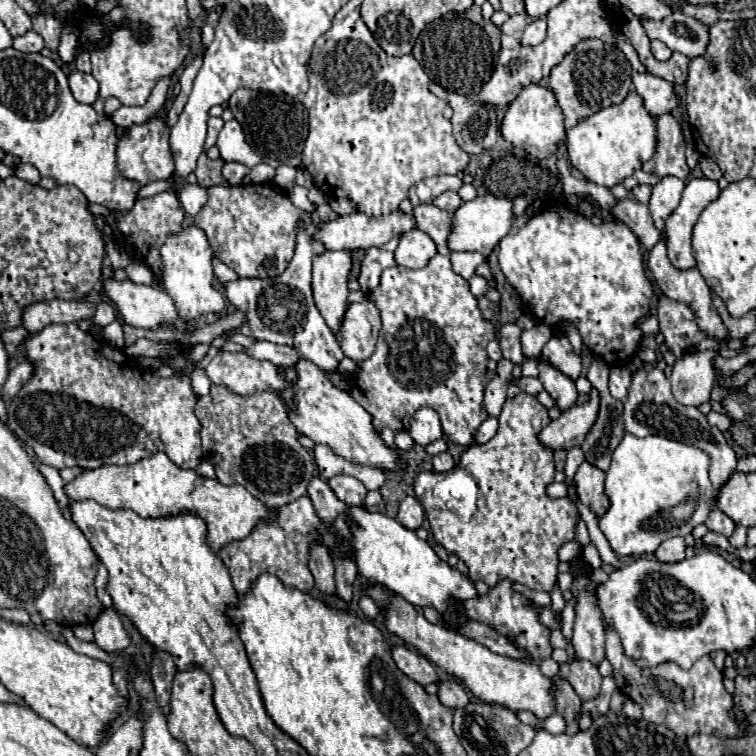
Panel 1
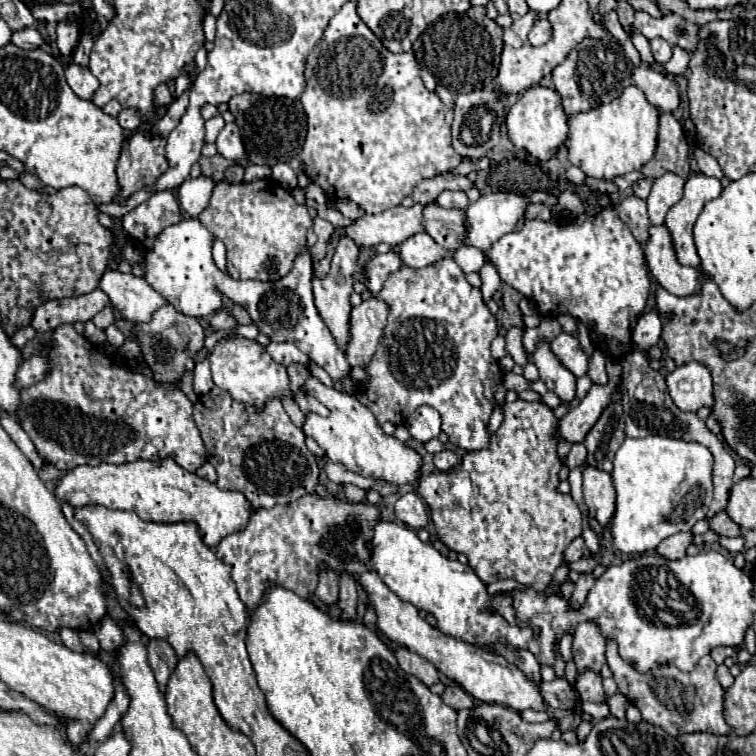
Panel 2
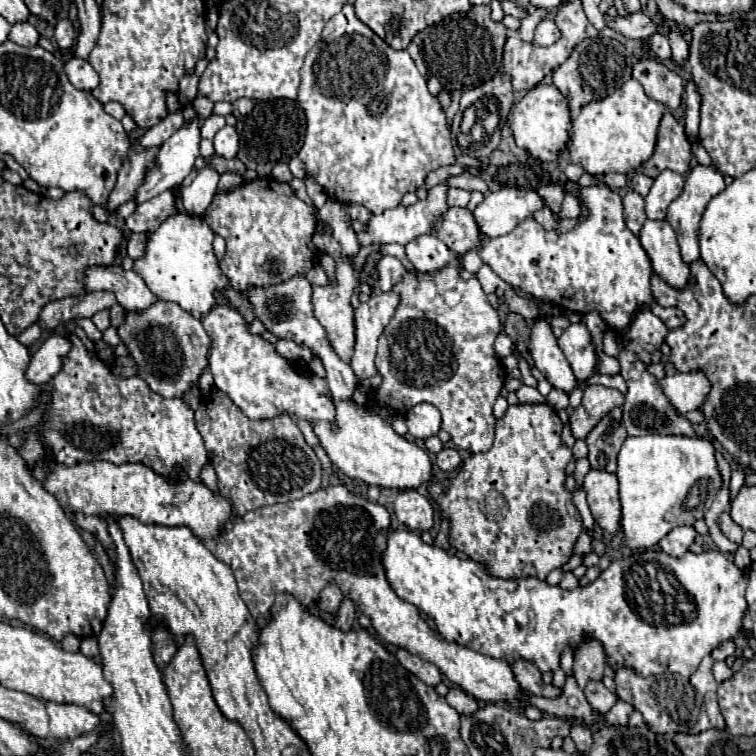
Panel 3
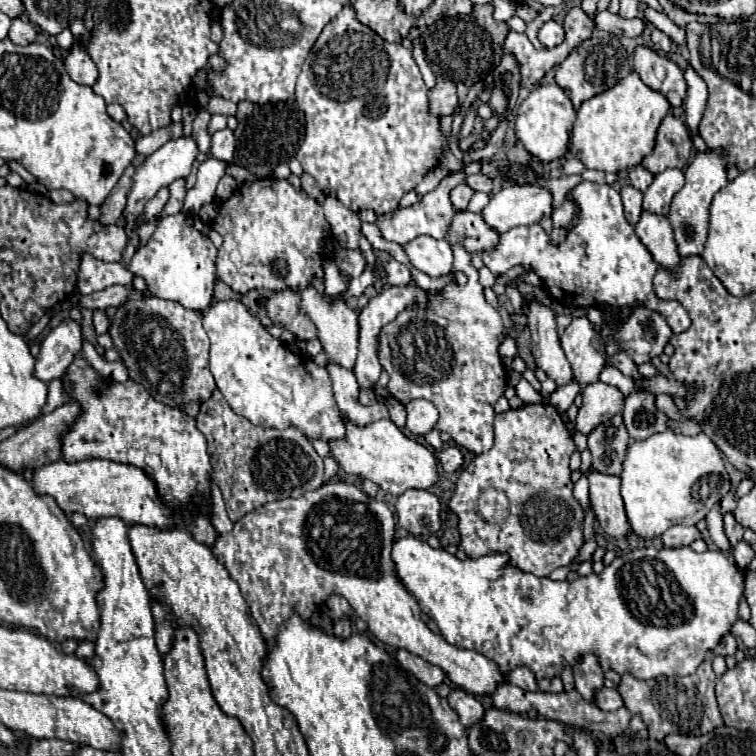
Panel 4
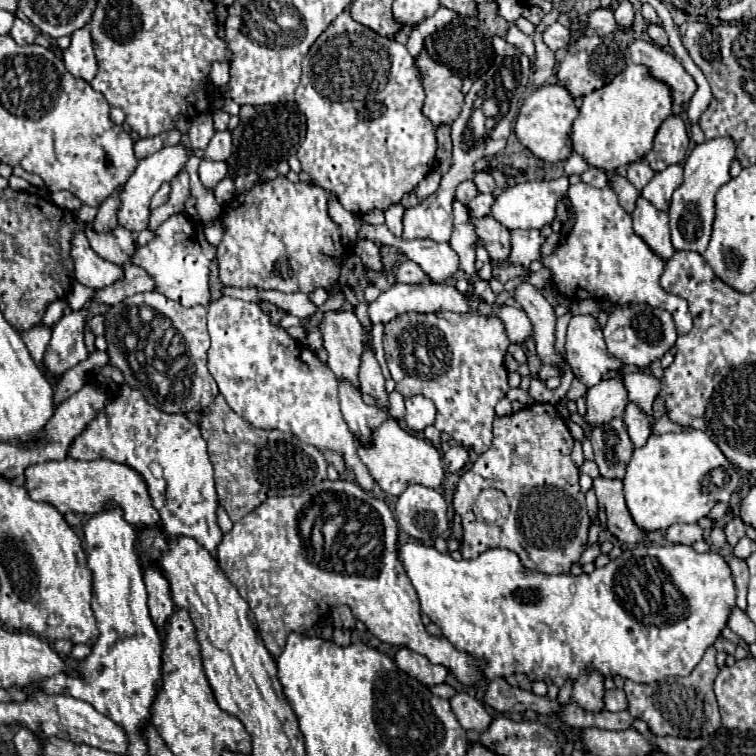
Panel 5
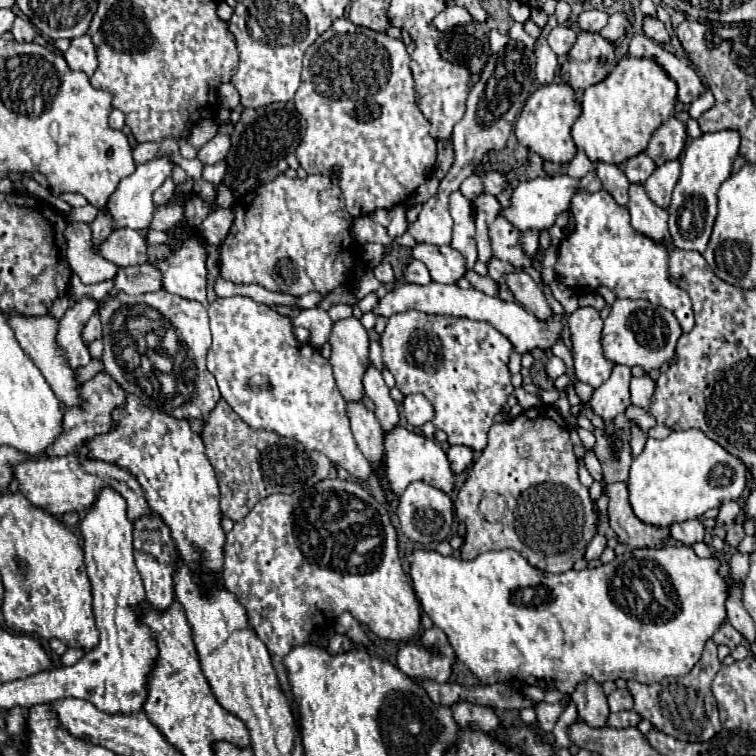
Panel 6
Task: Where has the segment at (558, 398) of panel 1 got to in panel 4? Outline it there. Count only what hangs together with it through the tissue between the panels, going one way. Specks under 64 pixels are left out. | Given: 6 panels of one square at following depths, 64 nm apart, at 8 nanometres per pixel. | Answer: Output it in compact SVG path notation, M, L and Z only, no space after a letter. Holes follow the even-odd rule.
M528 302L528 328L532 332L532 356L538 368L546 372L556 386L566 386L572 380L572 368L556 334L554 312L538 302Z

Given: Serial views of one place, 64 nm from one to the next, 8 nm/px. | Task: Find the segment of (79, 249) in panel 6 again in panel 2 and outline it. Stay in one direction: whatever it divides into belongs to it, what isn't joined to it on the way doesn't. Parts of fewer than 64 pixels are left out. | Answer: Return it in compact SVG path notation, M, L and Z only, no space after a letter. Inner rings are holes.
M106 270L98 288L108 294L120 316L134 324L150 322L150 316L168 304L168 300L150 288L146 280L134 278L132 274L120 274L118 270Z

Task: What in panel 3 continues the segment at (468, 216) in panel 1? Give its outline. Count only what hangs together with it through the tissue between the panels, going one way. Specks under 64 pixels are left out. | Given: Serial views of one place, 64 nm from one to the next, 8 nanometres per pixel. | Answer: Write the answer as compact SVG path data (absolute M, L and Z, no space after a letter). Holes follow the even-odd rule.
M500 188L498 192L490 192L484 196L484 200L472 210L472 216L478 224L478 230L482 238L498 238L502 234L512 232L522 220L530 218L534 210L542 208L542 200L534 190L520 190L520 188Z

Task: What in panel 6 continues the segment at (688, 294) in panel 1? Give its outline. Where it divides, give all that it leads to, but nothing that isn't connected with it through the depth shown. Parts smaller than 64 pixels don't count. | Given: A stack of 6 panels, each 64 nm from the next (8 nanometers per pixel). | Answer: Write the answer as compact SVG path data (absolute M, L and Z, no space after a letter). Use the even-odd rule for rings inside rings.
M630 186L630 202L628 202L628 210L632 216L632 228L644 236L648 236L650 240L658 242L658 244L668 244L670 242L670 232L666 232L668 228L668 220L666 220L666 210L658 208L644 192L644 186Z

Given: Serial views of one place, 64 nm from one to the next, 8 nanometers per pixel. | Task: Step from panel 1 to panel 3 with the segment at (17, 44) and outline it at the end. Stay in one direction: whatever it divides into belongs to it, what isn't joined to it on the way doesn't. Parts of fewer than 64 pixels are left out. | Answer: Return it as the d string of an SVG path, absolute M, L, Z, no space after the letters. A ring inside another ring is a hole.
M20 22L20 24L14 24L12 26L12 32L10 32L10 36L8 36L12 42L16 42L18 46L26 46L26 48L30 48L30 46L36 46L38 44L38 32L36 32L36 28L30 24L30 22Z

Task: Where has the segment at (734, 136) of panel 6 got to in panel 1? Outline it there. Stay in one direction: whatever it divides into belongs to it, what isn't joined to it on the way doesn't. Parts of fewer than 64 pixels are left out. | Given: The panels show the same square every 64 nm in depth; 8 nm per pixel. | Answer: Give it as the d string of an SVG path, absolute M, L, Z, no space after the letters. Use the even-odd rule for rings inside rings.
M690 178L684 192L682 192L682 202L674 210L674 214L666 220L666 248L670 262L674 268L694 268L696 260L692 256L692 246L690 246L690 236L692 228L700 216L700 212L718 198L720 188L718 182L708 180L708 178Z

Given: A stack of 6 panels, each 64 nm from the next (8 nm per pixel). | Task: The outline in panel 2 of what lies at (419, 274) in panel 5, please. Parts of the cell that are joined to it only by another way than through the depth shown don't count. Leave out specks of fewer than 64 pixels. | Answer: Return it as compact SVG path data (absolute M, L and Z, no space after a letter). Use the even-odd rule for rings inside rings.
M374 252L374 256L370 258L370 262L366 264L366 270L364 270L364 286L372 294L376 294L382 288L386 276L390 272L398 270L400 266L402 266L402 262L400 262L398 254L394 254L394 252L386 252L386 254Z

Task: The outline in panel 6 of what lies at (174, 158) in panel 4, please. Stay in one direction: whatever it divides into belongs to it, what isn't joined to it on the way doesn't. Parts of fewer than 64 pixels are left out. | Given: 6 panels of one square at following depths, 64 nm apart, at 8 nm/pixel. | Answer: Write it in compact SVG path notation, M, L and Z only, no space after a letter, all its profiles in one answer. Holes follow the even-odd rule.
M168 154L164 156L156 156L154 160L146 162L146 164L138 164L136 172L124 180L120 180L116 192L110 196L110 202L106 204L108 212L112 214L116 228L132 228L132 230L146 230L150 226L150 220L154 216L154 208L150 208L150 198L154 194L156 188L160 188L164 184L166 178L172 176L174 170L174 162L170 160Z

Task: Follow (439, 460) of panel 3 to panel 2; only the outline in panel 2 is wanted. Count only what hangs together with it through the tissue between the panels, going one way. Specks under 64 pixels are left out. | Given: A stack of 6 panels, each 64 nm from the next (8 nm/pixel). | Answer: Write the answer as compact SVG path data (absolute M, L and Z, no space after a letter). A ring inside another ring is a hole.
M444 450L440 454L434 454L434 466L440 470L440 472L448 472L456 466L456 454L452 450Z

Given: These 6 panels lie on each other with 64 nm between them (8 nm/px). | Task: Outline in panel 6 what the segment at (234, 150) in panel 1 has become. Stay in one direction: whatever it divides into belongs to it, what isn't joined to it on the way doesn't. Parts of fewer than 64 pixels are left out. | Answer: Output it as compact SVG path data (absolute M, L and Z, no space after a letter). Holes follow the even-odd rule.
M216 134L214 140L210 140L206 146L198 150L198 158L202 164L216 164L224 160L230 152L230 136L228 134Z

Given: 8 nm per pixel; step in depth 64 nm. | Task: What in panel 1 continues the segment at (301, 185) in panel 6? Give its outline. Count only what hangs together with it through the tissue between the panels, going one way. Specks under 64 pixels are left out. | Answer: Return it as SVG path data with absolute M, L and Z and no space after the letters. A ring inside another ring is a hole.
M244 184L244 186L212 186L212 188L208 188L208 202L204 204L204 208L194 216L194 224L198 224L198 228L202 228L204 232L206 232L206 236L208 236L208 242L210 242L210 246L212 246L212 252L214 252L214 256L216 258L220 258L228 268L232 268L240 278L274 278L274 276L278 276L278 274L282 274L284 270L286 270L286 266L288 266L288 262L292 260L292 256L294 256L294 248L296 248L296 224L298 224L298 220L304 220L304 226L308 226L310 224L310 216L304 212L304 210L298 210L290 200L288 200L288 196L286 196L286 192L282 190L282 188L278 188L276 184Z

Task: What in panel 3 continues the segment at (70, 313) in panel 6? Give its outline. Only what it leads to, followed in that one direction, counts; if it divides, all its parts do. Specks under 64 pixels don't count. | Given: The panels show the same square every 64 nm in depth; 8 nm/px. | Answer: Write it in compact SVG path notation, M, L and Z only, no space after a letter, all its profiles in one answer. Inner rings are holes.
M62 332L52 334L36 354L32 354L32 360L26 368L26 380L30 380L32 384L46 384L52 376L58 374L60 364L62 364L62 356L66 356L66 352L70 350L70 342Z

